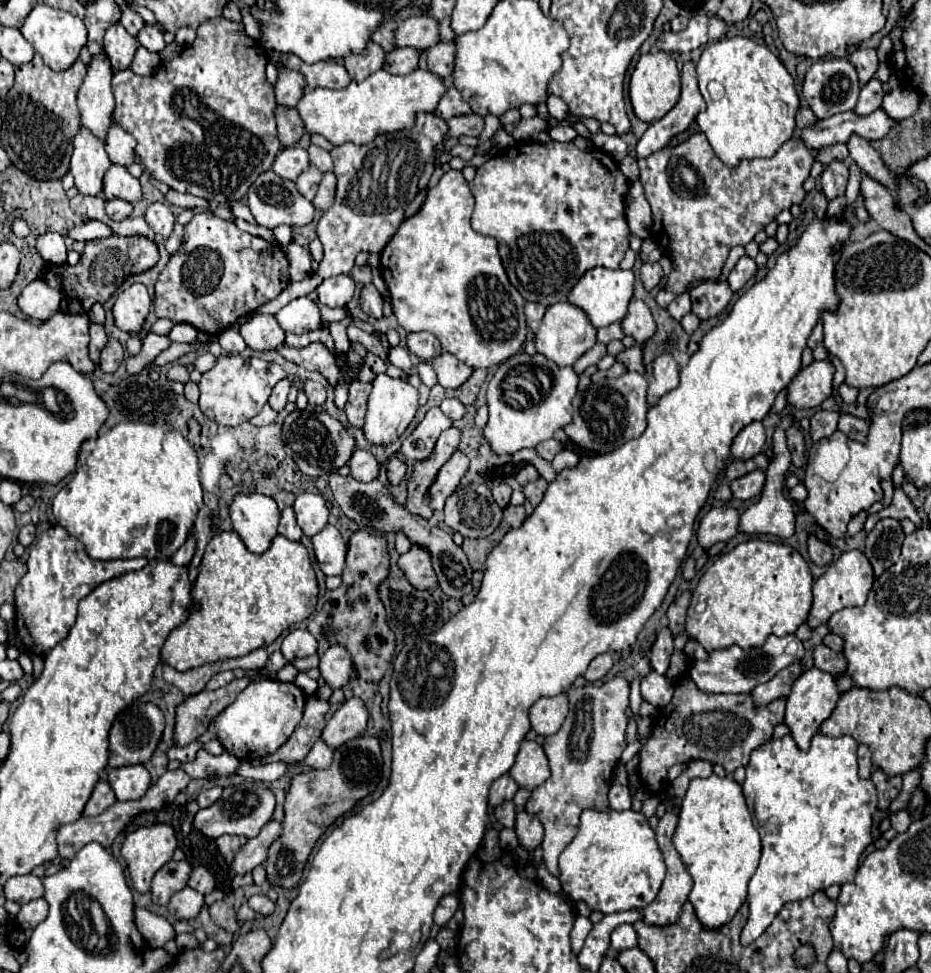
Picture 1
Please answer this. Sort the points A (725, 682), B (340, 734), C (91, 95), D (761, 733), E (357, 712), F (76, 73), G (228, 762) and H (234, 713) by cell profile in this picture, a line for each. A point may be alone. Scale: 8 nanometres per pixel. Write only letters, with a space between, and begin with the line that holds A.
A
B E
C
D
F
G
H

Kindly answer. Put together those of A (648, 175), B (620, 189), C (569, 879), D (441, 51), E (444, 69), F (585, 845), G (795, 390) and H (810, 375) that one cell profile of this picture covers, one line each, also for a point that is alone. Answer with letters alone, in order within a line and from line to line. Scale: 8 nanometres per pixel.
A
B
C F
D E
G H

